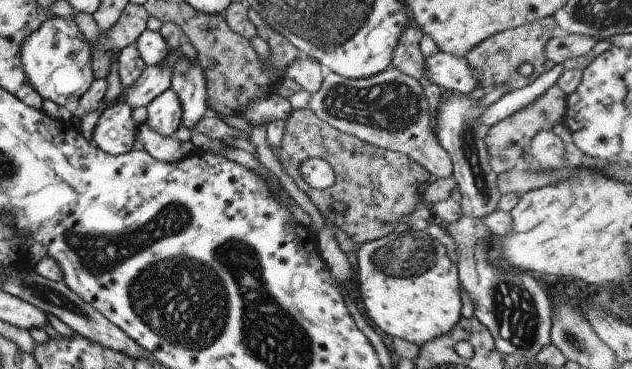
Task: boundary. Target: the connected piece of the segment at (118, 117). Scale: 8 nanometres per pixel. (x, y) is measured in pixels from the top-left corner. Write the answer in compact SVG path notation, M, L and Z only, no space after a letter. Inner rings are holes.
M120 101L104 108L91 131L92 142L97 148L111 156L133 150L137 124L131 120L131 111Z

